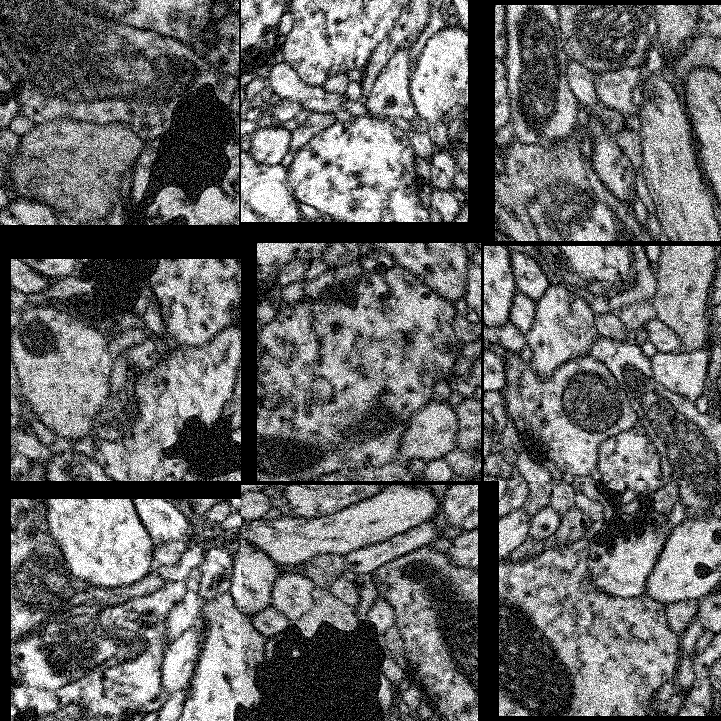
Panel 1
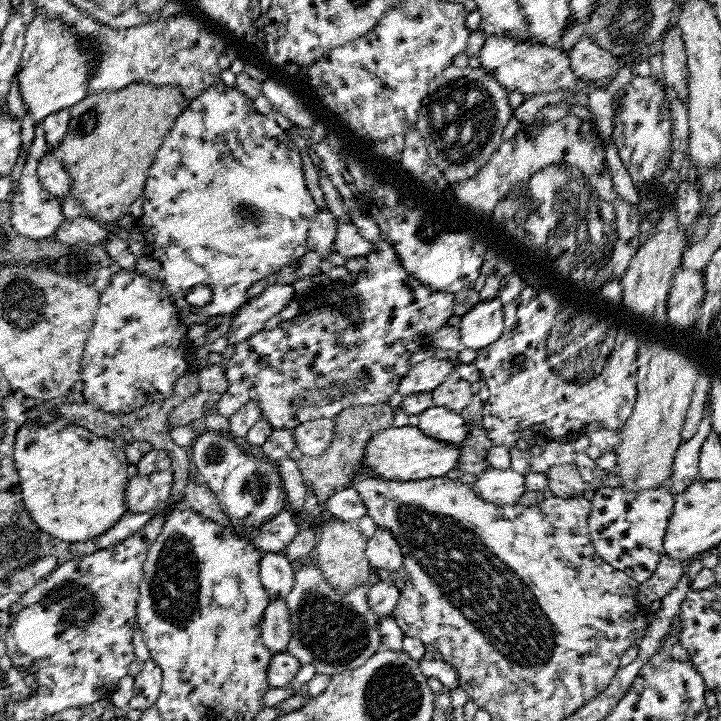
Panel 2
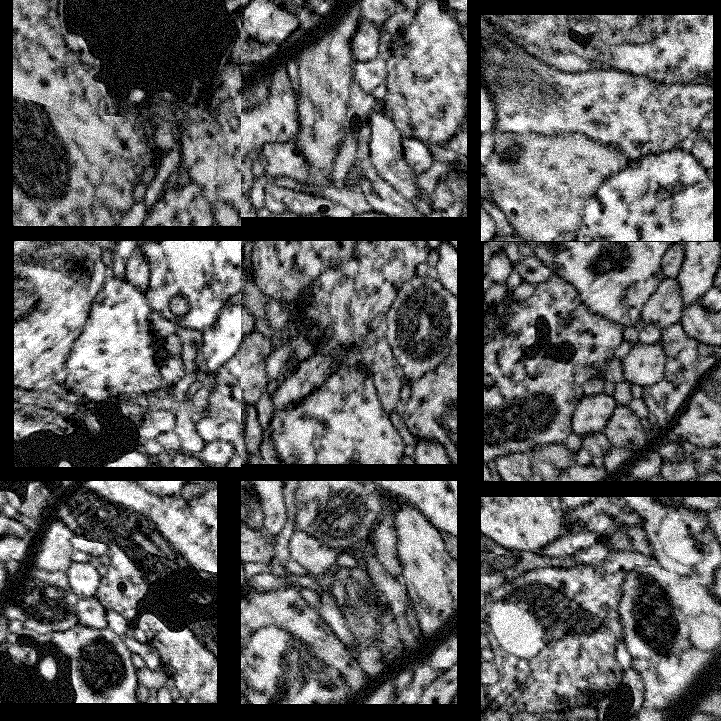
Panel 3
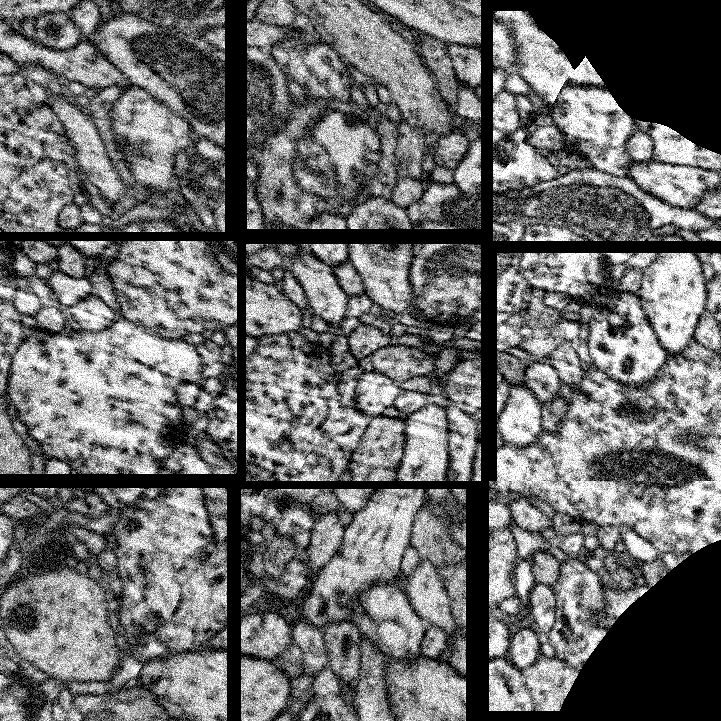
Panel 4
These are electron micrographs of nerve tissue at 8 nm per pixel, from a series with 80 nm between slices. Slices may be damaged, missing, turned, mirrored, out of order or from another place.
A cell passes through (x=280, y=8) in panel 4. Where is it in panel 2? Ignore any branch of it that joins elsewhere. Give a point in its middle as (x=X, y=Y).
(x=588, y=63)

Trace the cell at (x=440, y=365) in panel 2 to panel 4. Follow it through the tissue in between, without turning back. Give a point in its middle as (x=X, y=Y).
(x=376, y=392)

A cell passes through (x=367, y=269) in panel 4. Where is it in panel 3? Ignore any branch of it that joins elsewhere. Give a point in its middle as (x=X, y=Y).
(x=263, y=19)

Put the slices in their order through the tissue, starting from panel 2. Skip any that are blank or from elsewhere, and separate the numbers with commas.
2, 3, 1, 4

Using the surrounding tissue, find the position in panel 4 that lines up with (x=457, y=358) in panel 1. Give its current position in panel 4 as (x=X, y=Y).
(x=333, y=361)

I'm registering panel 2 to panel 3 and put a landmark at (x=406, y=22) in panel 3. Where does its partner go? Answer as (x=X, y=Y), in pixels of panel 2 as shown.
(x=716, y=320)

